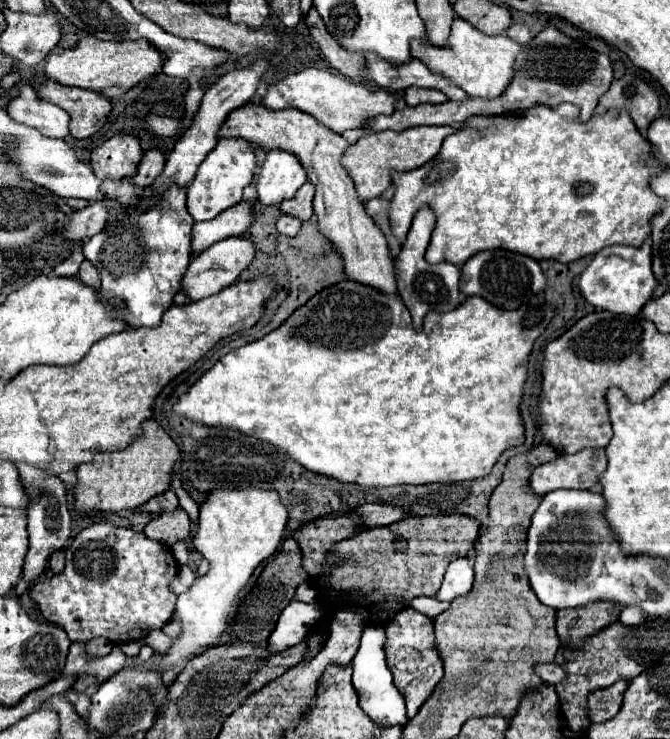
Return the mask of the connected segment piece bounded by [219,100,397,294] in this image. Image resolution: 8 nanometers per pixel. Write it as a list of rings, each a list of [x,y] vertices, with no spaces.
[[[249,102],[241,108],[235,108],[221,126],[219,132],[221,138],[243,138],[251,144],[265,146],[267,150],[283,148],[289,150],[299,158],[303,168],[307,170],[309,182],[315,184],[317,194],[313,200],[313,208],[319,220],[319,230],[337,246],[339,254],[345,260],[345,274],[361,284],[379,288],[387,294],[397,292],[395,282],[395,266],[389,258],[389,248],[383,232],[373,224],[369,214],[365,212],[365,206],[359,202],[353,180],[341,166],[341,156],[349,142],[333,132],[331,128],[325,128],[321,122],[317,122],[313,116],[289,108],[289,110],[269,110],[261,102]]]

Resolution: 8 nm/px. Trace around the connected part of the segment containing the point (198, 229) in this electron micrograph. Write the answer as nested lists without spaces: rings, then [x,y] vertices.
[[[239,202],[219,216],[207,222],[197,222],[193,226],[193,252],[203,252],[211,244],[227,238],[241,236],[253,224],[253,206],[249,202]]]

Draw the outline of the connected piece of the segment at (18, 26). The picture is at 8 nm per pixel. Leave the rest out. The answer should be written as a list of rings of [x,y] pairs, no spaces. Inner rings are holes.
[[[5,8],[5,20],[7,28],[1,36],[1,48],[23,66],[41,64],[61,38],[59,18],[53,8],[41,16]]]

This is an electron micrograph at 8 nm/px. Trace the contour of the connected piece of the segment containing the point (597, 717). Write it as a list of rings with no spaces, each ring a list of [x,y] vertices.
[[[617,682],[609,688],[595,690],[589,694],[589,720],[591,722],[605,722],[611,720],[621,710],[623,692],[629,686],[629,682]]]

